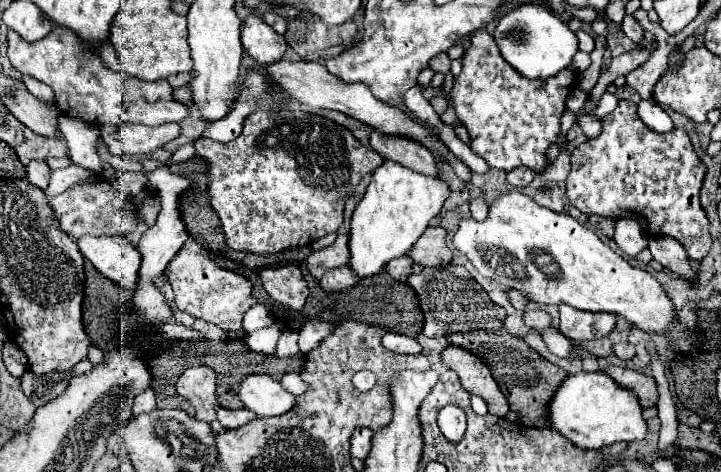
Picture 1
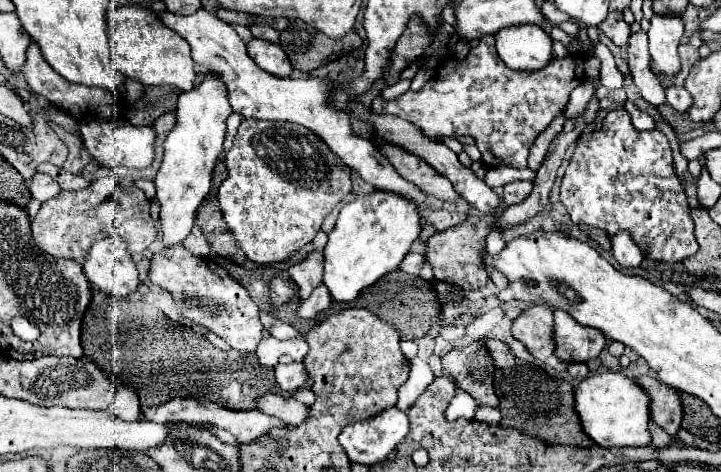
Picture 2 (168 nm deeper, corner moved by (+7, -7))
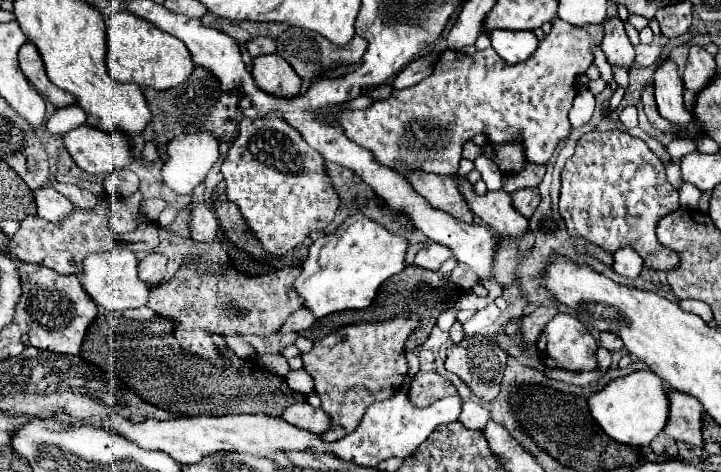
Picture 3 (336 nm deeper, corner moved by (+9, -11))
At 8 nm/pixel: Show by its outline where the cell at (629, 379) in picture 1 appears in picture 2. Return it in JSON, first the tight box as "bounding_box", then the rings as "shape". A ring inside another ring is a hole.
{"bounding_box":[637,375,683,435],"shape":[[[641,375],[637,377],[637,381],[641,383],[641,387],[645,387],[645,391],[649,391],[649,397],[653,399],[653,421],[669,435],[675,435],[681,429],[683,419],[679,391],[649,375]]]}

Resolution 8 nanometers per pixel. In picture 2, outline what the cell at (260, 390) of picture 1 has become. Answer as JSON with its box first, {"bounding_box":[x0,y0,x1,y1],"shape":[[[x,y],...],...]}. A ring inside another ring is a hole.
{"bounding_box":[259,395,309,425],"shape":[[[265,395],[259,399],[259,411],[269,413],[273,417],[279,417],[281,421],[289,423],[289,425],[301,425],[307,415],[309,415],[309,407],[299,403],[293,397],[283,397],[283,395]]]}

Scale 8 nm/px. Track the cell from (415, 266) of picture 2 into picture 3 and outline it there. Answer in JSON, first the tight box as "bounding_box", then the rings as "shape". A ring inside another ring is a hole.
{"bounding_box":[413,245,451,271],"shape":[[[429,245],[429,247],[423,247],[417,255],[415,255],[415,261],[413,265],[421,267],[421,269],[429,269],[429,271],[437,271],[439,265],[451,257],[451,251],[443,245]]]}

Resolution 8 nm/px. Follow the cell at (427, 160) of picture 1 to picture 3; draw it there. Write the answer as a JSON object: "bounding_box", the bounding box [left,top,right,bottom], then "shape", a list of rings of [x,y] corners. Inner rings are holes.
{"bounding_box":[407,171,473,223],"shape":[[[415,171],[407,175],[407,181],[423,195],[433,207],[447,211],[459,221],[473,223],[473,213],[467,207],[465,197],[459,193],[455,179],[453,177],[441,177],[435,173],[425,173],[425,171]]]}

